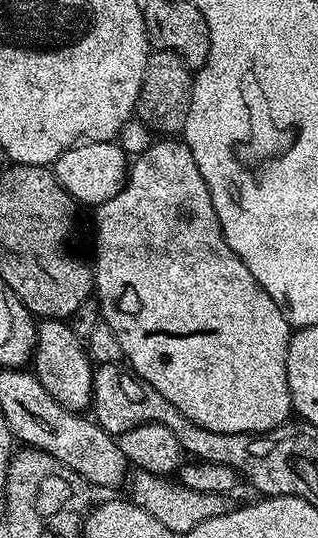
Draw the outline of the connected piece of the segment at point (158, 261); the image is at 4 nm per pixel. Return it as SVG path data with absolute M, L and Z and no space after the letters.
M174 137L159 138L150 148L137 156L129 164L126 184L112 201L104 201L93 212L94 215L94 291L98 303L102 306L101 318L116 333L120 341L122 358L134 374L140 376L156 393L161 393L188 421L200 425L204 429L212 429L216 433L244 433L245 435L261 435L274 427L287 422L291 418L290 390L288 389L288 345L292 328L276 301L268 297L268 293L248 273L248 265L240 261L240 257L226 243L226 236L222 233L222 224L218 222L218 215L214 212L212 197L208 193L208 185L204 177L200 177L200 165L196 165L196 157L192 157L192 149L184 141Z

